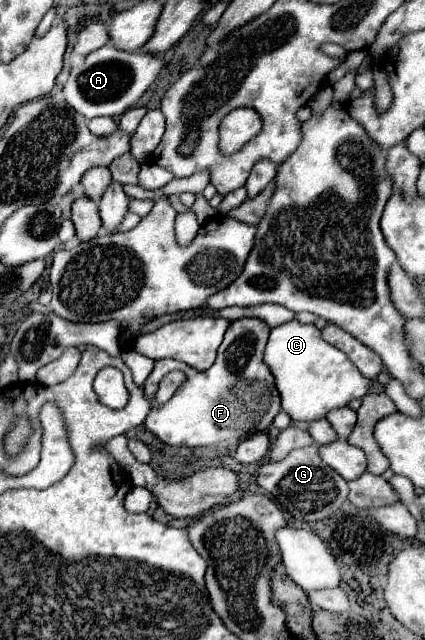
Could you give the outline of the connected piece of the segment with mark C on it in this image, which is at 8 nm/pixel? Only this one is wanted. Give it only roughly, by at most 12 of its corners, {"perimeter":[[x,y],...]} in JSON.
{"perimeter":[[317,327],[271,329],[265,363],[293,421],[369,393]]}

